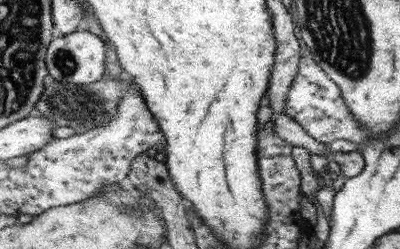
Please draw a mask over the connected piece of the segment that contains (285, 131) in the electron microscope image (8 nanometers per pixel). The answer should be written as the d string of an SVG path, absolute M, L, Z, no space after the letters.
M285 114L275 115L272 120L272 123L275 124L276 133L292 144L293 146L303 146L307 148L310 154L327 154L328 160L332 164L330 156L333 151L325 151L326 146L321 142L317 142L312 136L309 136L309 133L303 129L295 120L292 120L290 116Z

